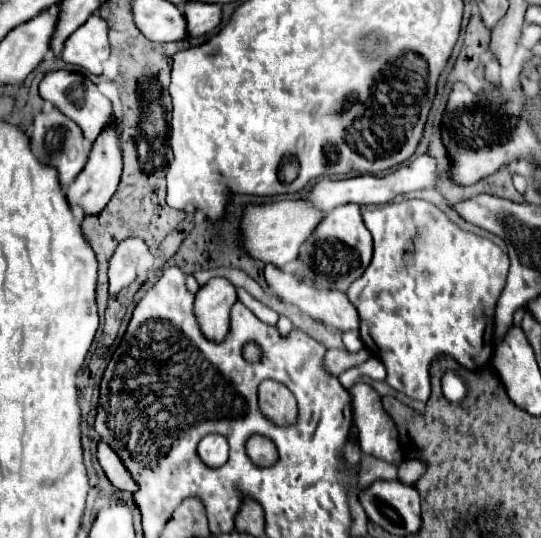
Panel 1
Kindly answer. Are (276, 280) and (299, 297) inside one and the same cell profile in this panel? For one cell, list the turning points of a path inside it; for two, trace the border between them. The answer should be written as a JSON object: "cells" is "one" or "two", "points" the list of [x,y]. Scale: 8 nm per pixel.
{"cells":"one","points":[[288,290]]}

